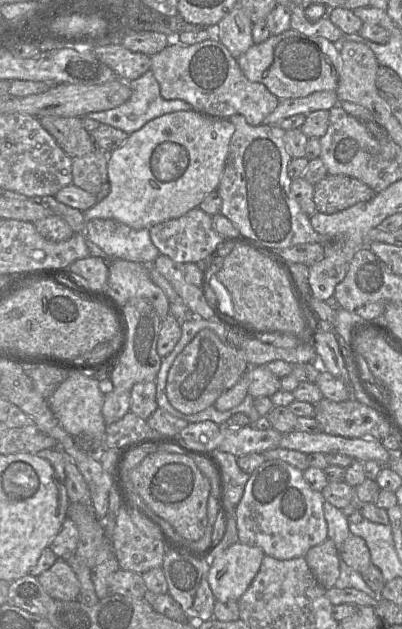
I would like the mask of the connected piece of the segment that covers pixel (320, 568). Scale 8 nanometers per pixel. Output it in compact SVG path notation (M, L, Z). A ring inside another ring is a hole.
M326 539L310 548L305 556L313 575L325 589L335 587L340 576L340 555L335 542Z

